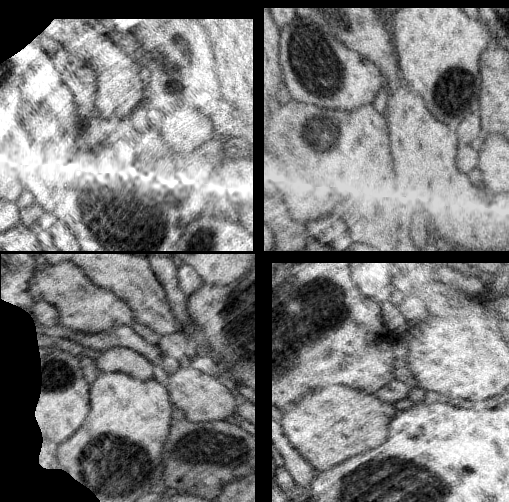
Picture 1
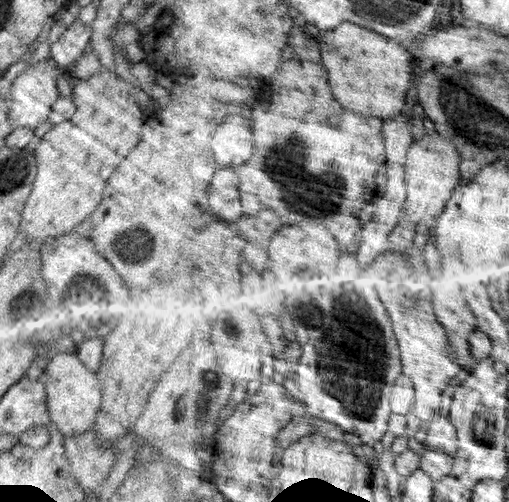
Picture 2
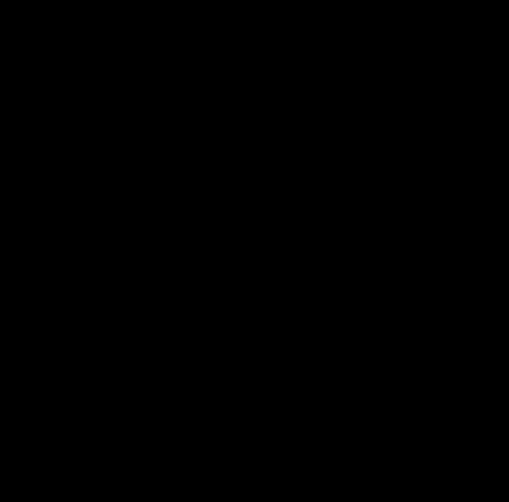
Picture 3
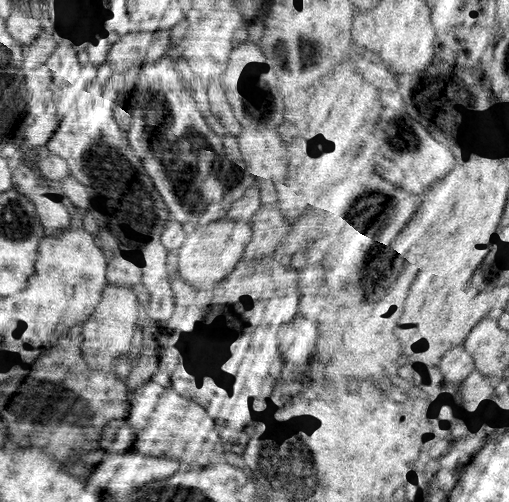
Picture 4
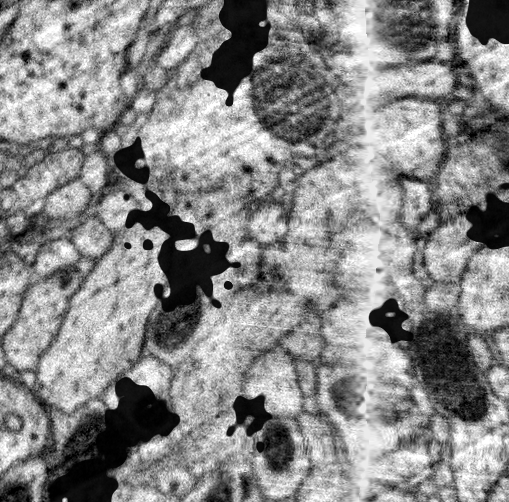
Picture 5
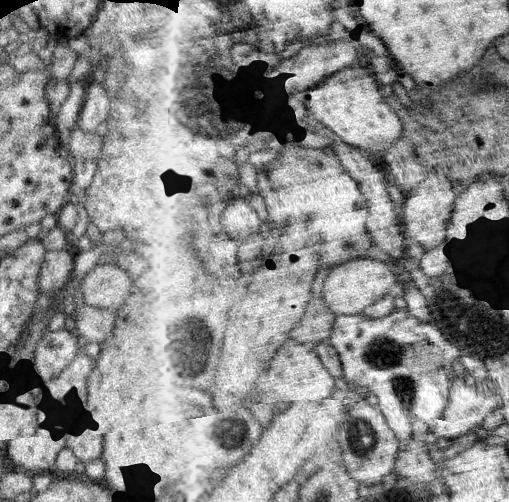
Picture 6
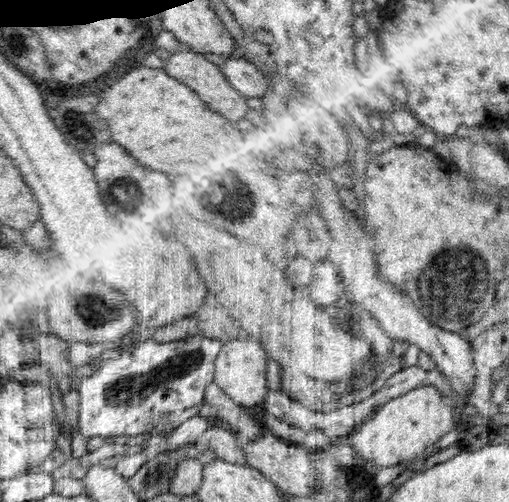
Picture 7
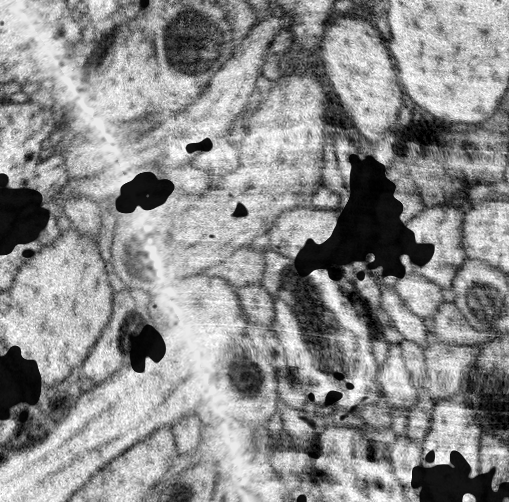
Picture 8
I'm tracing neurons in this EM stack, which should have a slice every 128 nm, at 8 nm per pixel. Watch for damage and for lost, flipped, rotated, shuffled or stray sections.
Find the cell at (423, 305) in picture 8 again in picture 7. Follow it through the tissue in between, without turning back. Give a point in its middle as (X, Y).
(186, 482)

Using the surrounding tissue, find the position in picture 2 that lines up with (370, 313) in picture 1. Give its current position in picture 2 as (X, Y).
(263, 115)

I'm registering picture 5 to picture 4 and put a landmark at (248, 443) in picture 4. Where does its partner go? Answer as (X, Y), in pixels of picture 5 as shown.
(333, 119)

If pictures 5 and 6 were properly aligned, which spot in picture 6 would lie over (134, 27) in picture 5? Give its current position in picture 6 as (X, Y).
(48, 103)

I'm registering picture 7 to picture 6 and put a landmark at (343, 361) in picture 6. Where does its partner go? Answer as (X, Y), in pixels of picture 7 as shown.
(177, 343)

